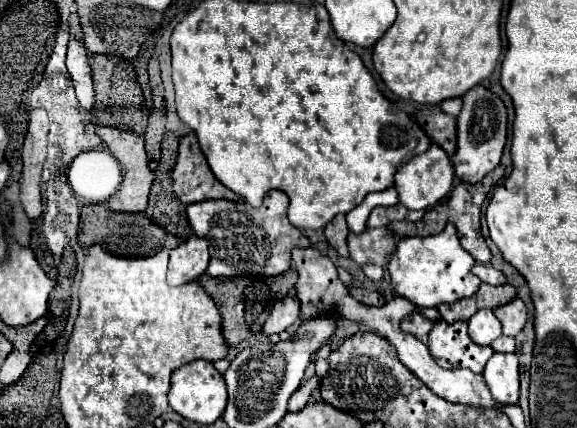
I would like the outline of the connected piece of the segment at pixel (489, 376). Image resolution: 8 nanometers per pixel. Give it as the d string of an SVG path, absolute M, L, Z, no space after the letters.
M494 354L482 372L492 396L500 404L518 404L520 372L516 354Z

